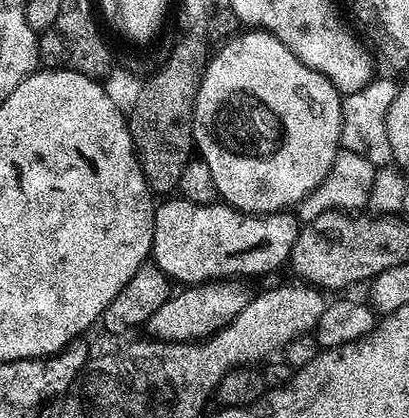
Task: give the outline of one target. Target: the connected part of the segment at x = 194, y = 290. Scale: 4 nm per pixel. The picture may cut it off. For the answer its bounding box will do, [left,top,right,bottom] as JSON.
[144,280,252,342]

